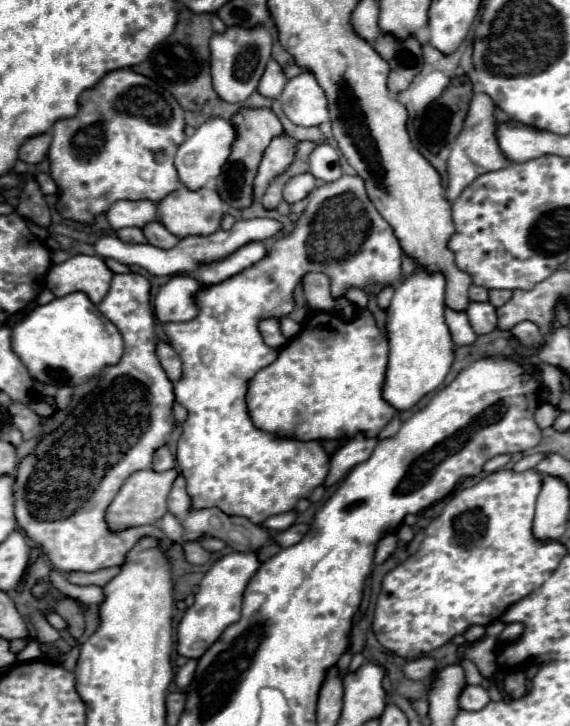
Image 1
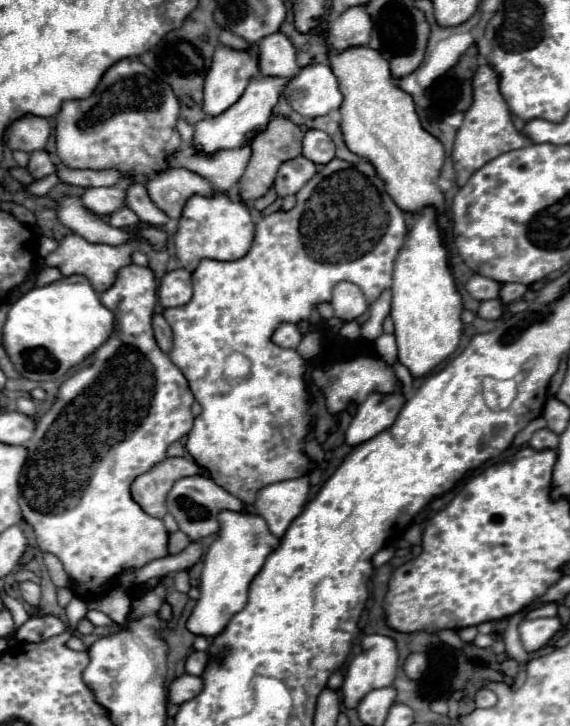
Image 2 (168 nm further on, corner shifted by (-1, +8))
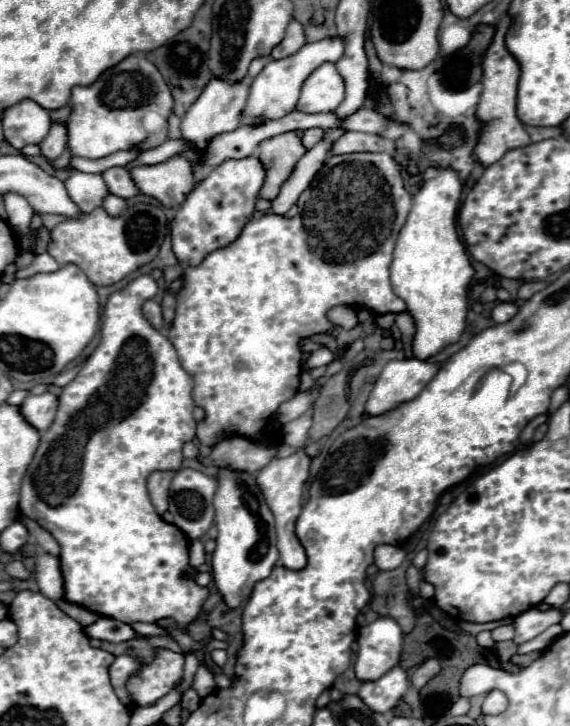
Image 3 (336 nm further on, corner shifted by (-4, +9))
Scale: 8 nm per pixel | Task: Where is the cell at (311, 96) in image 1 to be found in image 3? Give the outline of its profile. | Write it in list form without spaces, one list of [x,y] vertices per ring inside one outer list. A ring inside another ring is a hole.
[[[324,63],[304,81],[298,111],[304,113],[328,113],[344,101],[344,81],[334,63]]]

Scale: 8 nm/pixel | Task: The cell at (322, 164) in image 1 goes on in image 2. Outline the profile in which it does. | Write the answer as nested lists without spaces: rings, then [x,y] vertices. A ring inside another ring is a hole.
[[[309,128],[303,138],[303,156],[315,164],[327,164],[335,158],[335,144],[327,132]]]

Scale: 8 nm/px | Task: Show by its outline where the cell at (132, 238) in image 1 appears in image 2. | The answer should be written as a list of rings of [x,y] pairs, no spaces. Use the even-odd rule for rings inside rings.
[[[119,208],[119,210],[115,210],[113,214],[109,214],[109,224],[111,226],[115,226],[115,228],[123,228],[123,226],[135,226],[137,222],[139,222],[139,218],[135,216],[135,212],[133,210],[129,210],[129,208]]]

